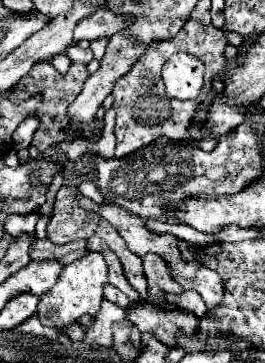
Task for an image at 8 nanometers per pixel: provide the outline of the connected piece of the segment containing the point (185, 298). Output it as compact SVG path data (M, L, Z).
M183 291L183 293L179 293L179 295L167 293L167 295L165 295L165 301L177 305L177 307L179 307L181 311L185 311L185 313L193 313L195 317L203 317L203 315L207 313L207 307L203 305L203 299L201 299L199 293L195 293L195 291Z

